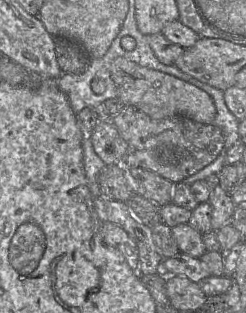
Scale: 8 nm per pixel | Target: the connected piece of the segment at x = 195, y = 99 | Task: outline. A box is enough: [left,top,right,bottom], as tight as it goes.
[110,57,216,124]

